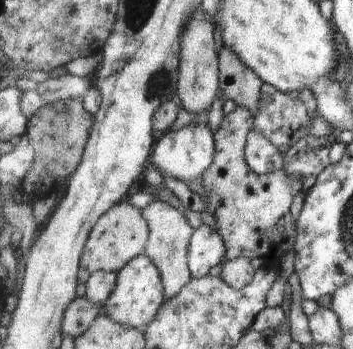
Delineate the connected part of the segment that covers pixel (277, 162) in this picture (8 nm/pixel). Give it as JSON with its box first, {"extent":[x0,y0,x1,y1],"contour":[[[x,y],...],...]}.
{"extent":[246,130,286,174],"contour":[[[253,130],[246,145],[249,165],[258,174],[268,174],[286,169],[286,155],[263,133]]]}

